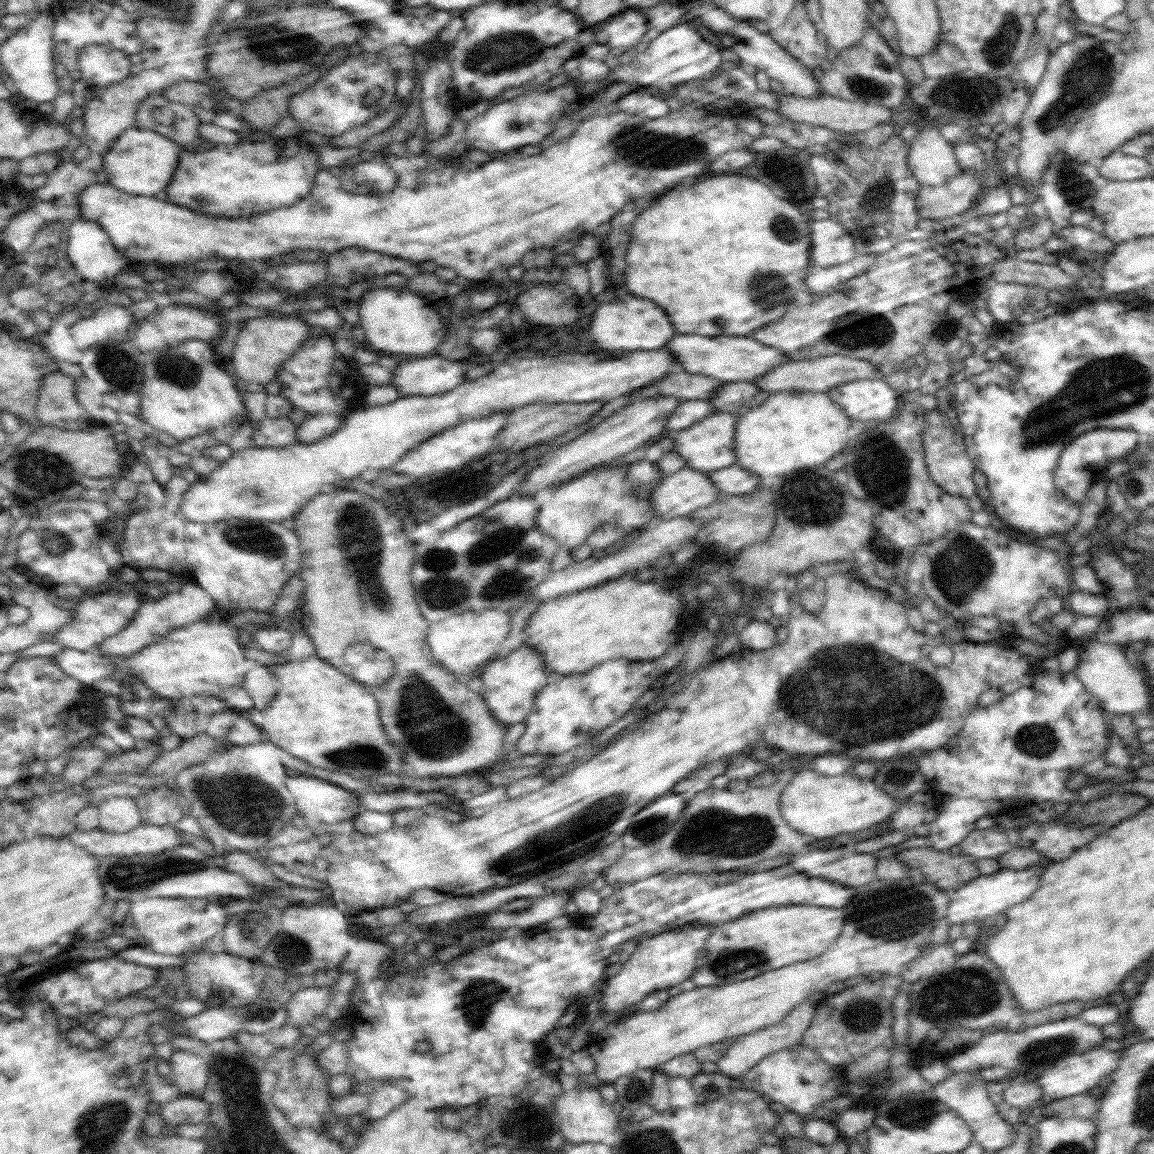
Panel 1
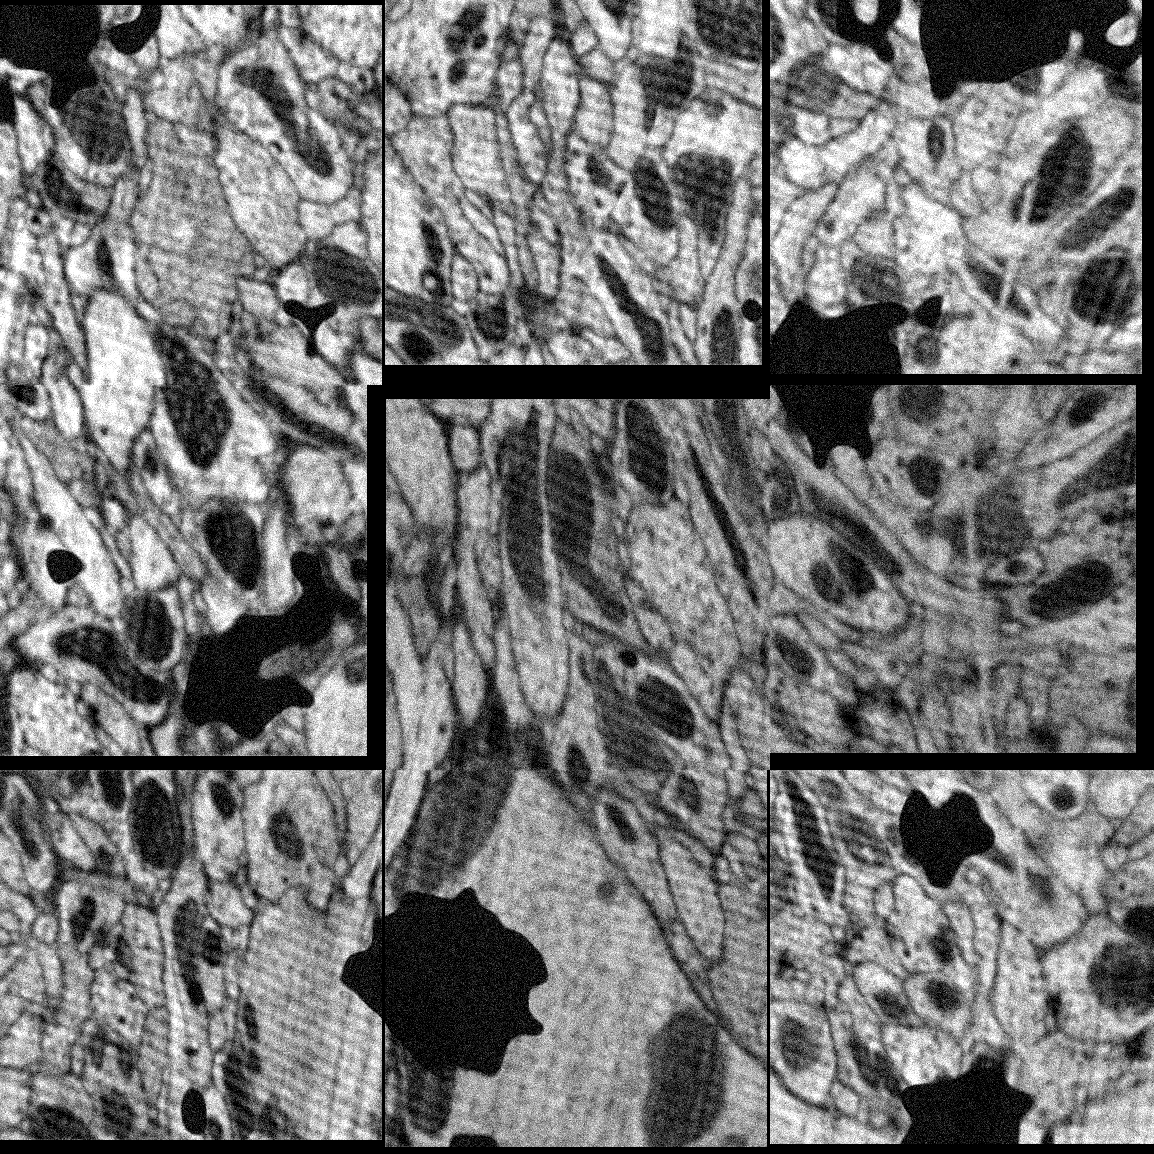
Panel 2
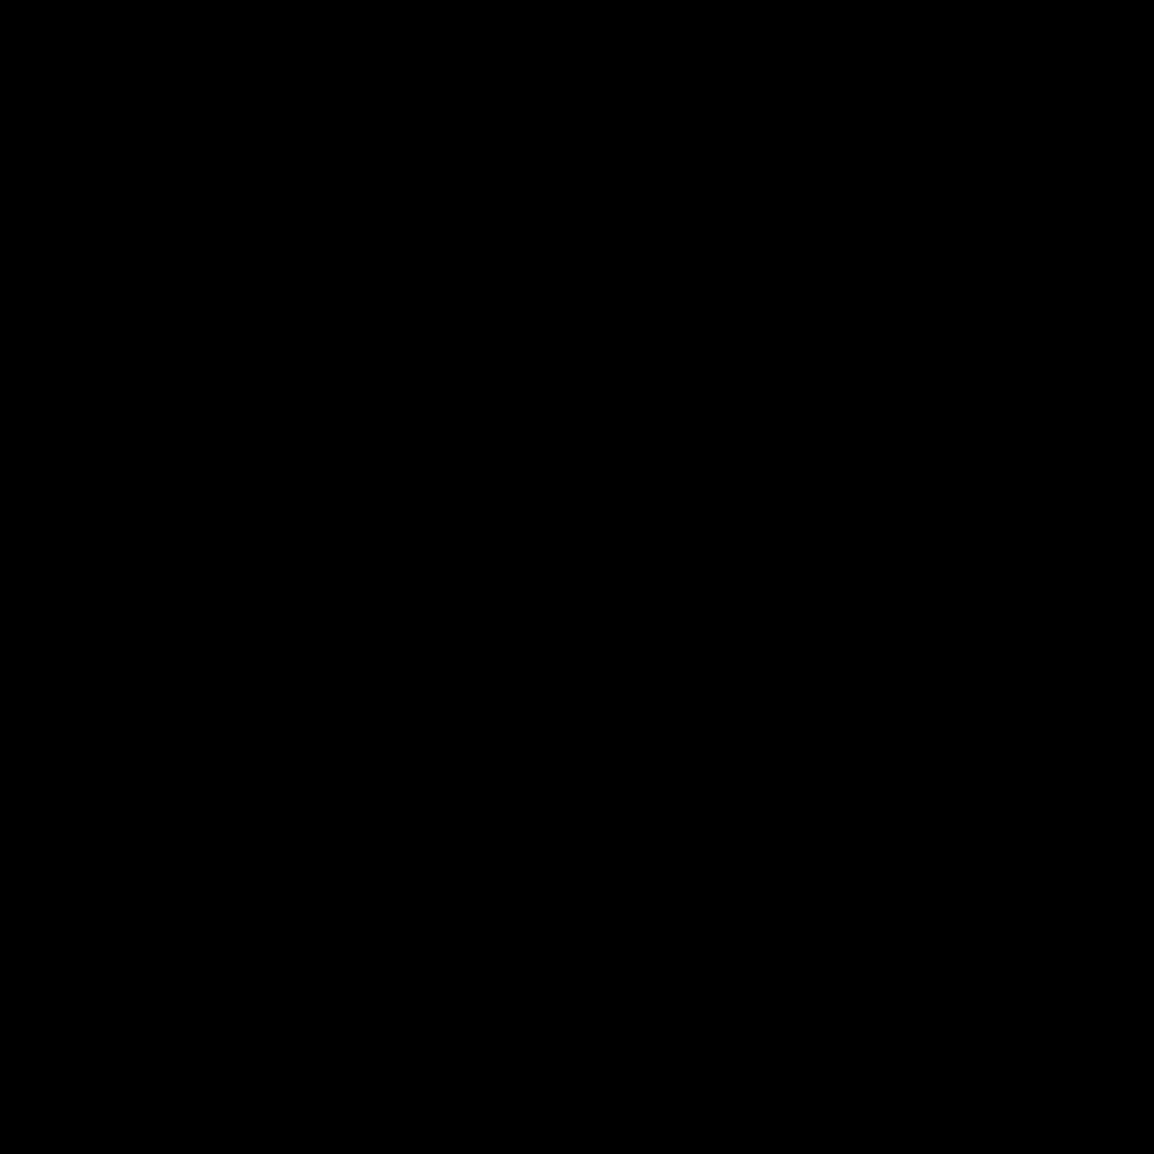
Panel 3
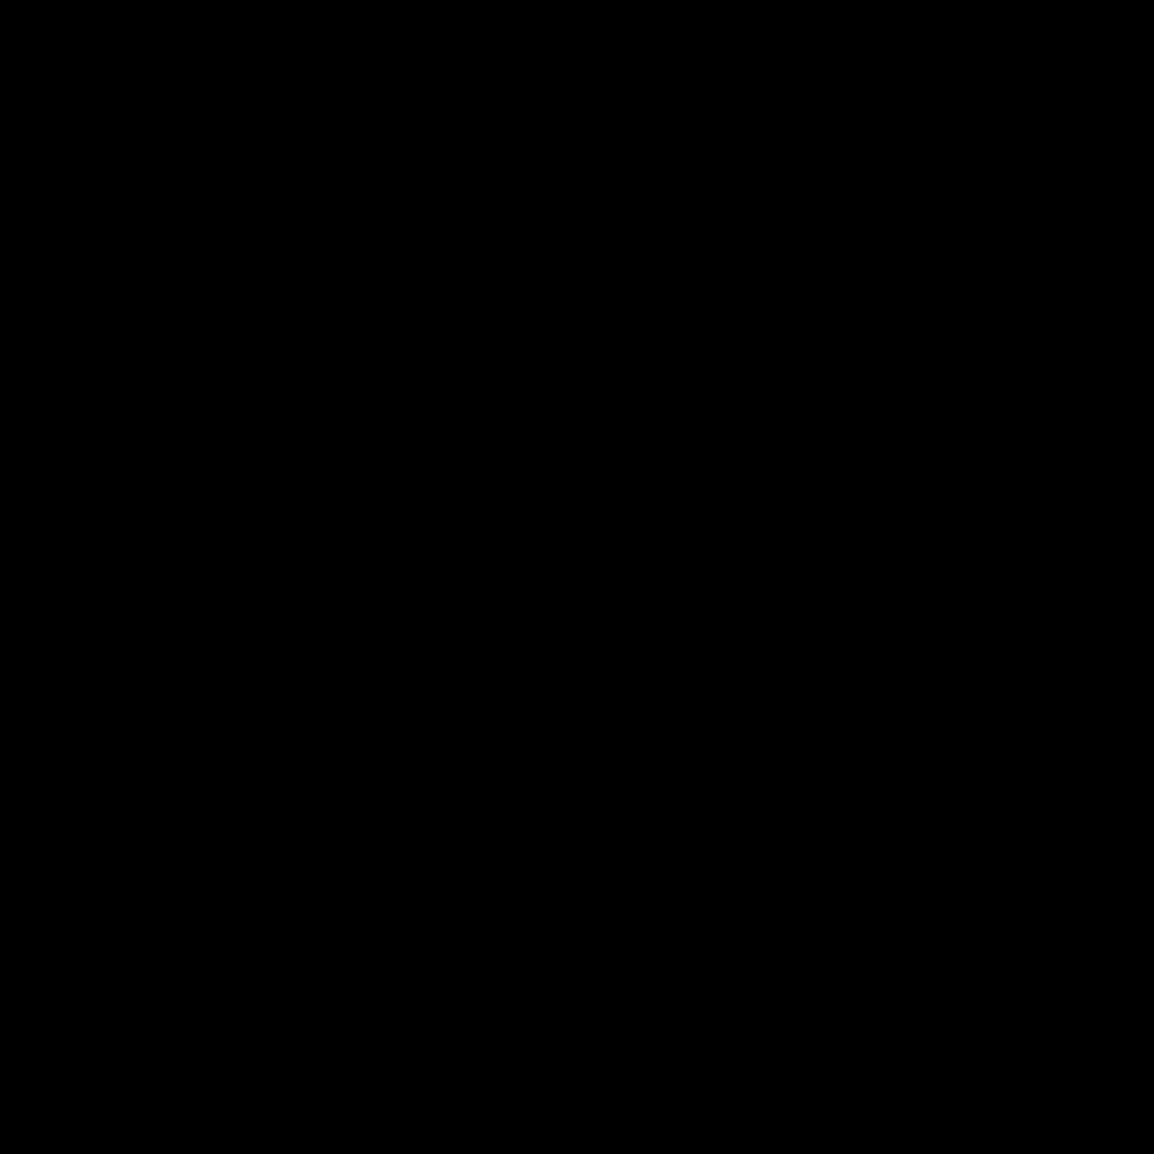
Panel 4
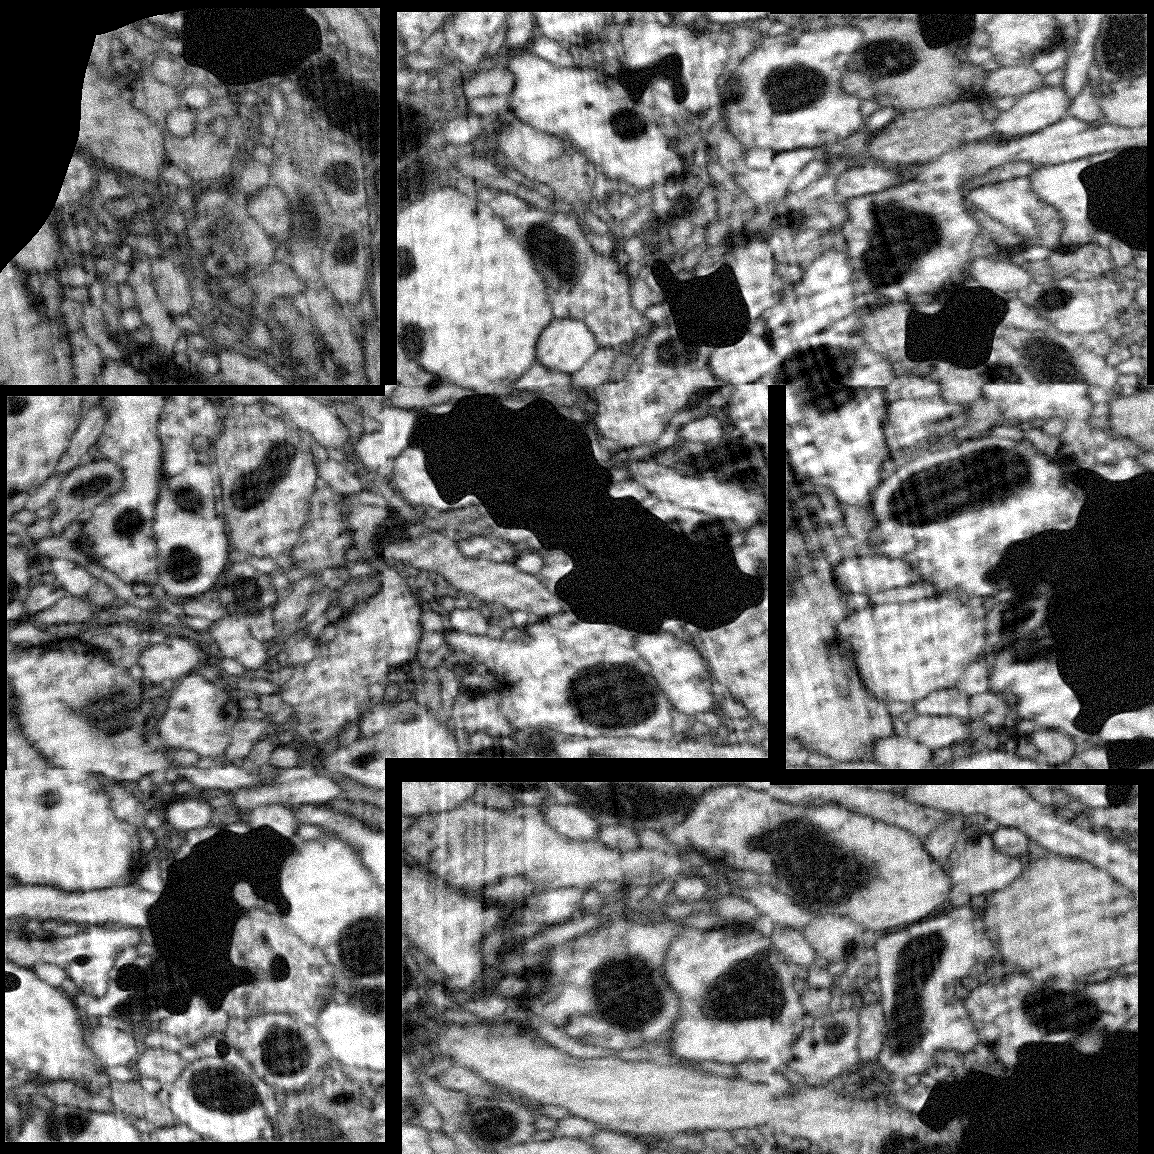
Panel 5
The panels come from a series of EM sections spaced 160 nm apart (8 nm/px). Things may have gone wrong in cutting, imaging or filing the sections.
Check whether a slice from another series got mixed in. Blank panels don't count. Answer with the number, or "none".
2

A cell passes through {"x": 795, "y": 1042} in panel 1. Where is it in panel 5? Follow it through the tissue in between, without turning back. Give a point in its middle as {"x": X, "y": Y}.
{"x": 354, "y": 1038}

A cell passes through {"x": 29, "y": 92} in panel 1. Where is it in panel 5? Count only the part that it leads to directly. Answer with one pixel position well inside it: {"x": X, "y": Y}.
{"x": 1035, "y": 111}

